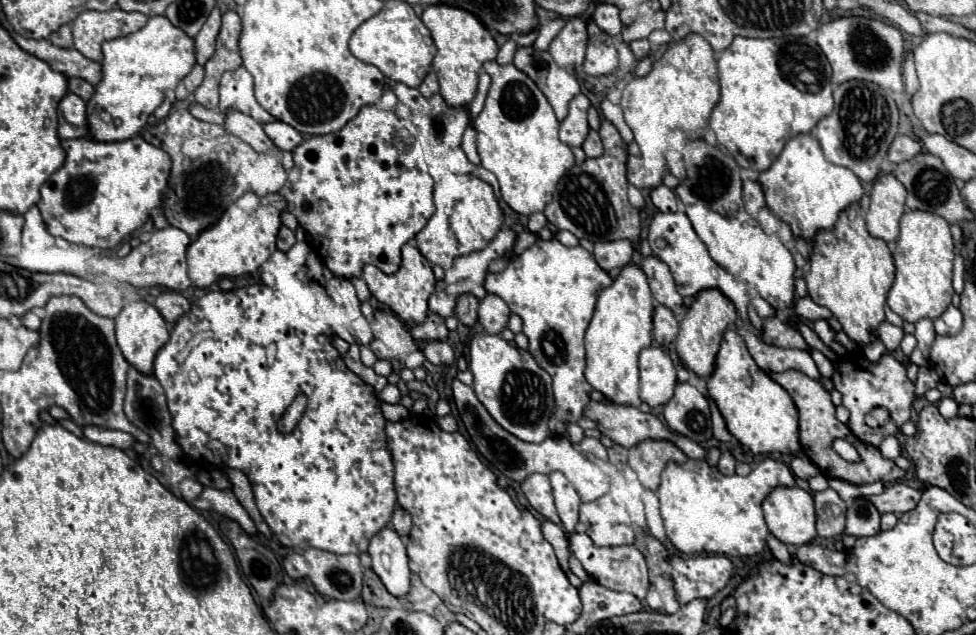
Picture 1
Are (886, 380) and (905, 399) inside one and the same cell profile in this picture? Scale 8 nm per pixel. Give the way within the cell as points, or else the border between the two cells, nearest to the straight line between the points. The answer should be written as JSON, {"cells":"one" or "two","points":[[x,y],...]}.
{"cells":"one","points":[[895,389]]}

